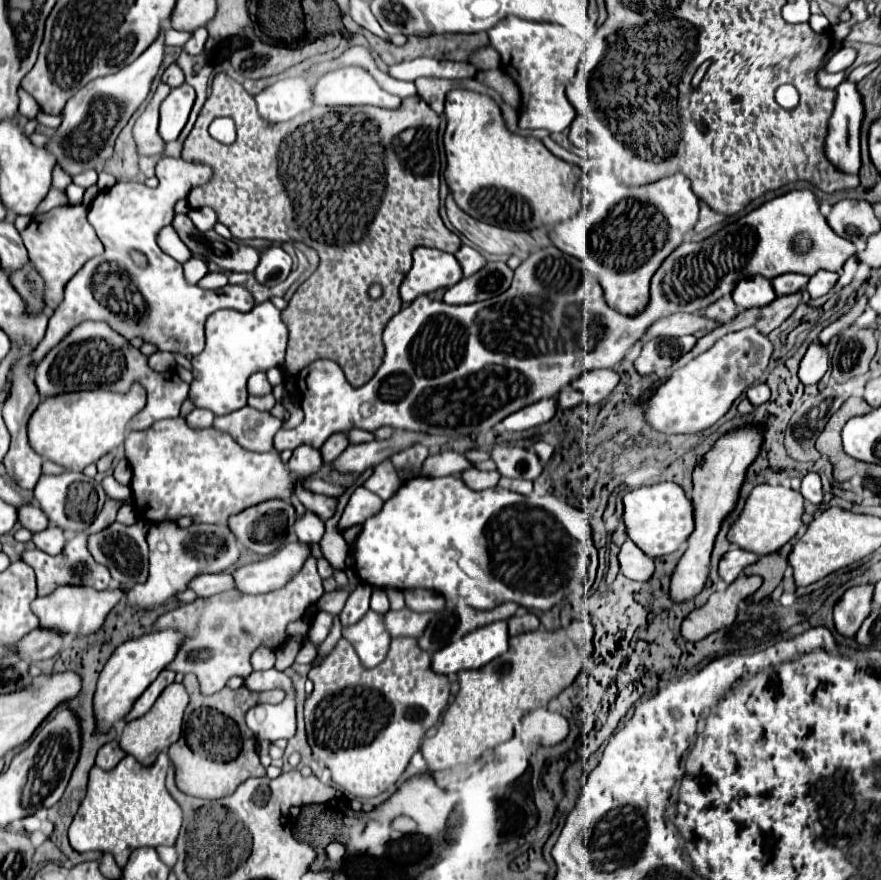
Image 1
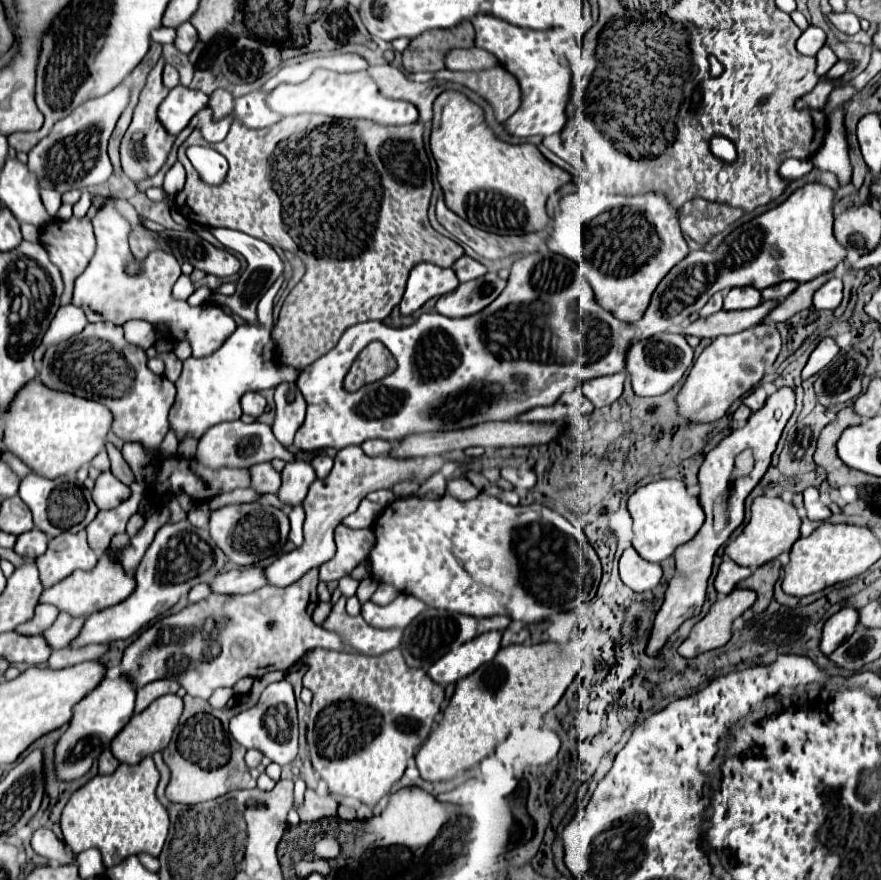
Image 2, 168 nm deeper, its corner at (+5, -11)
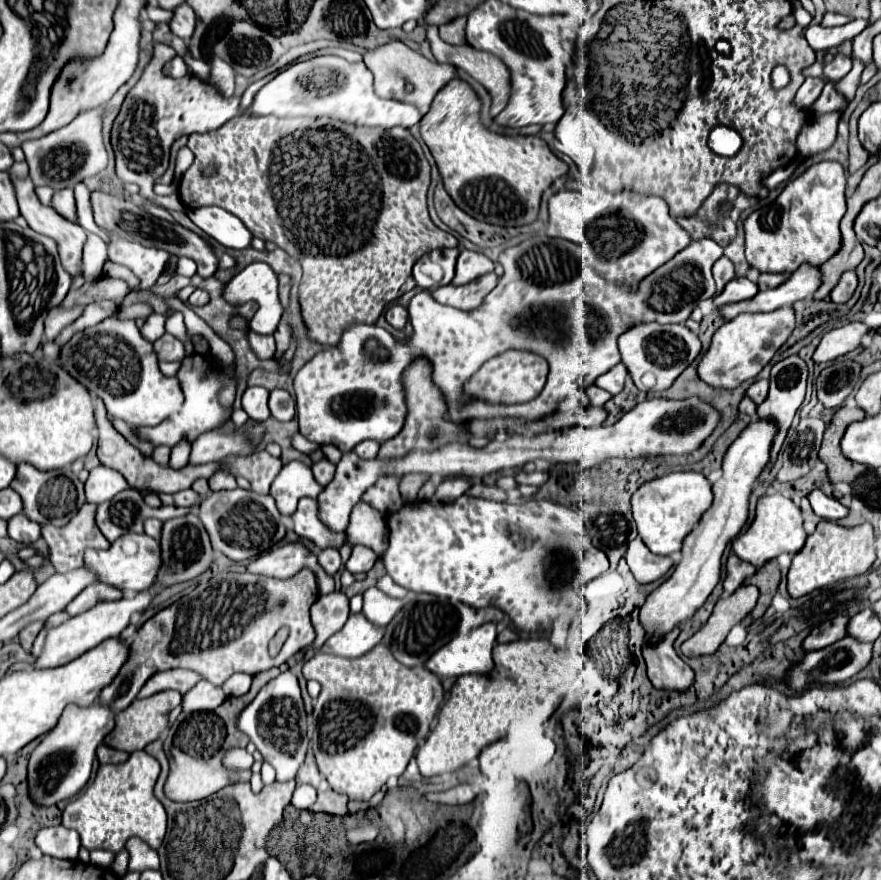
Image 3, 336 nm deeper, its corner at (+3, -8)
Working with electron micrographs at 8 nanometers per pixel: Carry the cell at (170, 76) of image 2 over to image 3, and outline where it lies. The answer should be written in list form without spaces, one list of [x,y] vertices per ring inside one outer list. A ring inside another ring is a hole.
[[[180,56],[172,58],[170,64],[168,64],[168,76],[172,76],[172,78],[182,78],[182,76],[186,76],[186,74],[188,74],[186,62],[184,62]]]

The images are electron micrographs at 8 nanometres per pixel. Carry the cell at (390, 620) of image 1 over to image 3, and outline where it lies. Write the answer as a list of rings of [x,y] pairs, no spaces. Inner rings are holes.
[[[350,614],[342,630],[332,634],[320,652],[342,658],[358,658],[382,640],[382,628],[366,620],[364,614]]]

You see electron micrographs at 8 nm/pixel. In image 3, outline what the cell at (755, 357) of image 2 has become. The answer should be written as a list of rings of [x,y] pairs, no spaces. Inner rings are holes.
[[[782,306],[772,312],[758,312],[758,314],[738,314],[738,318],[732,318],[724,322],[708,348],[708,352],[702,356],[698,366],[698,376],[720,388],[736,388],[748,378],[756,378],[756,374],[772,360],[774,352],[788,340],[796,326],[796,316],[792,306]]]

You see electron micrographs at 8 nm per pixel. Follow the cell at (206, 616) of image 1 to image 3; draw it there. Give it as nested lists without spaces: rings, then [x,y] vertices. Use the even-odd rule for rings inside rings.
[[[302,570],[288,580],[250,572],[220,572],[212,576],[210,582],[200,582],[190,594],[182,596],[142,624],[130,646],[128,662],[122,666],[114,682],[100,692],[98,700],[112,712],[120,712],[132,704],[152,674],[170,668],[196,670],[212,684],[222,686],[236,672],[254,676],[278,666],[276,660],[268,656],[270,638],[282,626],[288,626],[290,656],[310,646],[316,638],[310,622],[310,606],[316,598],[318,586],[310,570]]]

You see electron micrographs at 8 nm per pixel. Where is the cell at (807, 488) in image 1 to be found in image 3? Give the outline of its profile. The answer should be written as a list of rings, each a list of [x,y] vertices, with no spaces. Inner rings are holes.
[[[814,490],[808,496],[814,512],[824,520],[840,520],[848,516],[848,508],[834,496],[826,496],[822,490]]]

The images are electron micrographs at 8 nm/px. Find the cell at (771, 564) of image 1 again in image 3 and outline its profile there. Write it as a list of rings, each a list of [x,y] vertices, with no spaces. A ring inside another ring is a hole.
[[[776,560],[766,562],[762,568],[756,570],[754,576],[750,576],[750,578],[746,580],[746,584],[758,586],[758,588],[760,588],[760,598],[758,598],[756,608],[752,610],[752,615],[751,613],[748,614],[744,620],[752,621],[752,618],[758,620],[758,618],[766,612],[766,608],[770,606],[770,600],[774,598],[774,594],[776,594],[776,590],[778,590],[778,584],[780,584],[780,568],[778,568],[778,562],[776,562]]]

